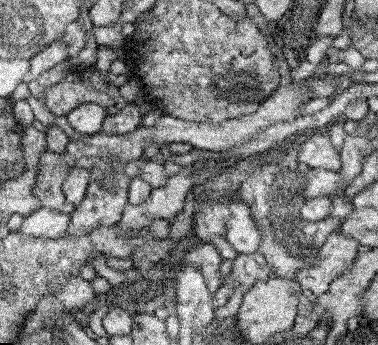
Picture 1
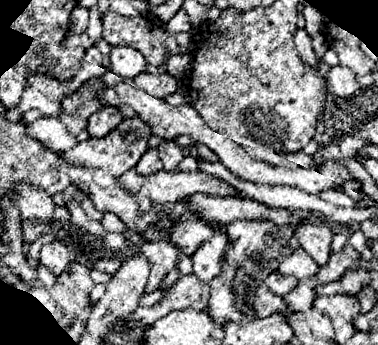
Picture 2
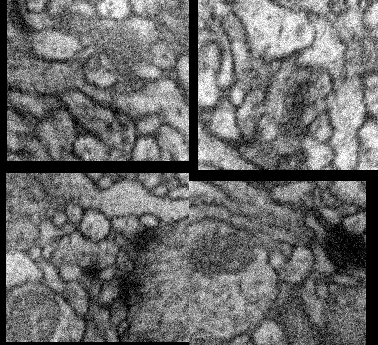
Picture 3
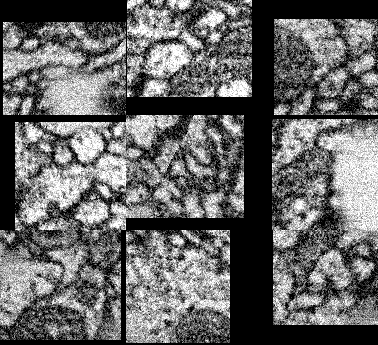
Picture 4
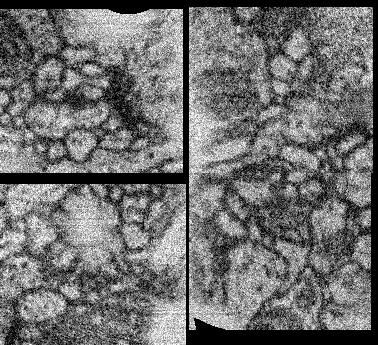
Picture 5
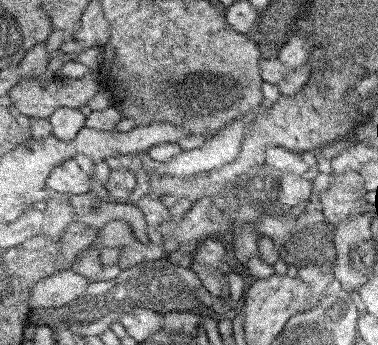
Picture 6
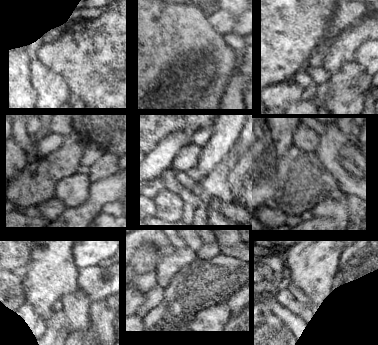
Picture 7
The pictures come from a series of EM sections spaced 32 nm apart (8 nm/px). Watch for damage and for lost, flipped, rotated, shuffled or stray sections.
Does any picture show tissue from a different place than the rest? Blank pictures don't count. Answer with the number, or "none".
none

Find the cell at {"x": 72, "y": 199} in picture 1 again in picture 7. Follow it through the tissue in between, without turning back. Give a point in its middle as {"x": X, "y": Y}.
{"x": 92, "y": 248}

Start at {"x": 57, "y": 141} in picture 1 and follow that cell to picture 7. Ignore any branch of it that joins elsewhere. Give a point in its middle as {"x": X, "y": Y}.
{"x": 51, "y": 209}

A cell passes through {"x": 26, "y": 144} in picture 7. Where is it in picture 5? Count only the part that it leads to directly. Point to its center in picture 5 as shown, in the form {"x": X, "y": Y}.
{"x": 70, "y": 56}

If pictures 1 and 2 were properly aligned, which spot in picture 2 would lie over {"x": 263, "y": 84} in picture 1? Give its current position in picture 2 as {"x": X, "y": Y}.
{"x": 289, "y": 139}

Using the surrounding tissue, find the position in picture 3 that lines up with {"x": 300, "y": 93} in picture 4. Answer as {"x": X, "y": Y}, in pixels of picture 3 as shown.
{"x": 49, "y": 286}

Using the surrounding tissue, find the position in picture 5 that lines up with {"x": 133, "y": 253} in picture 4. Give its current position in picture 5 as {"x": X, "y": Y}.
{"x": 162, "y": 31}

